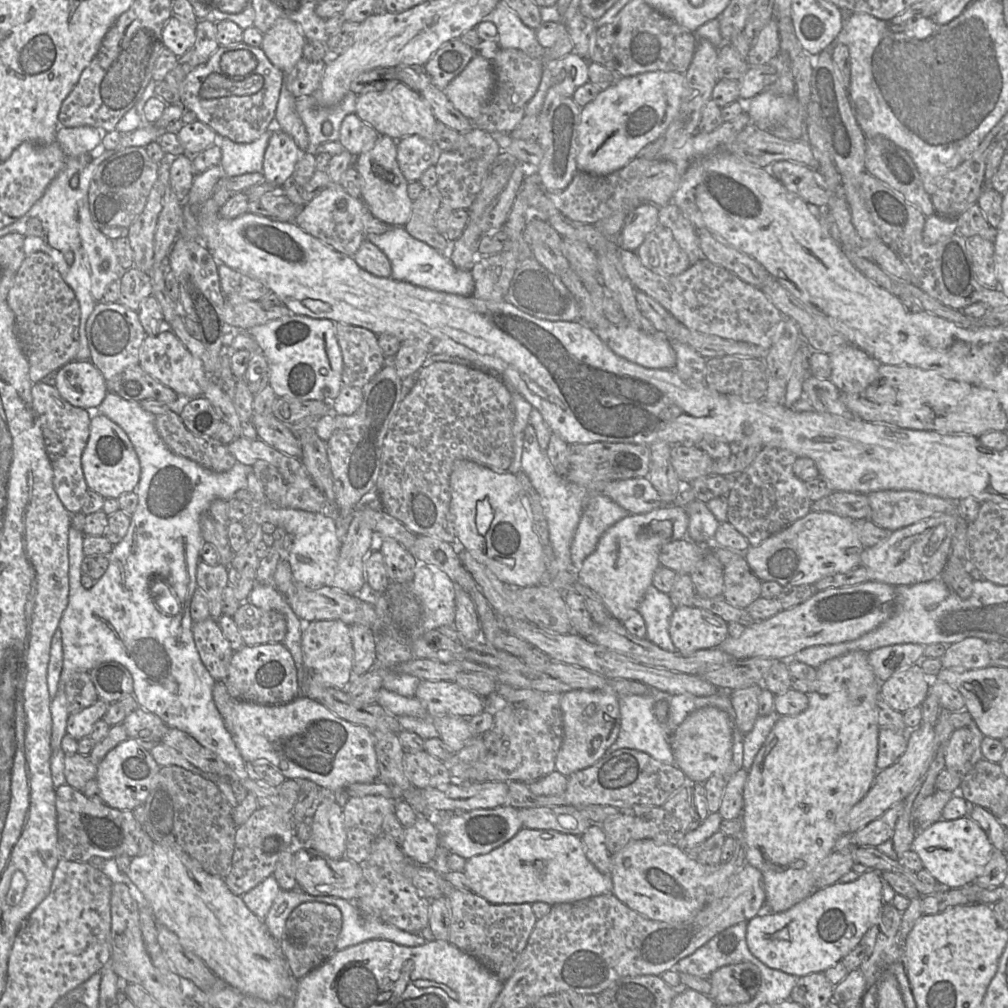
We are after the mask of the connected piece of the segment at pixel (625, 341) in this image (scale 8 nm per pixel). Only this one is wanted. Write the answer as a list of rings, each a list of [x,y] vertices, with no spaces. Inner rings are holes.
[[[602,318],[593,331],[618,356],[650,369],[674,369],[676,353],[670,342],[658,333],[647,333],[627,319],[612,324]]]

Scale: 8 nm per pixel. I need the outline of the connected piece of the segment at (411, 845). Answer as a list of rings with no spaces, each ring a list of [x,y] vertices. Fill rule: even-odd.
[[[417,817],[415,823],[405,828],[400,847],[406,857],[419,865],[429,865],[440,846],[440,836],[433,819]]]

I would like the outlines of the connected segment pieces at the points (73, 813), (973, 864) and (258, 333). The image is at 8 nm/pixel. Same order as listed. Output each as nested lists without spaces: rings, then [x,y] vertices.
[[[67,783],[55,789],[56,791],[56,818],[58,833],[58,849],[60,858],[73,862],[86,863],[94,857],[115,859],[125,855],[129,858],[142,856],[148,853],[154,842],[141,828],[134,818],[132,811],[121,811],[110,808],[105,803],[95,803],[84,794]]]
[[[964,816],[955,820],[939,819],[926,829],[917,831],[911,850],[918,854],[924,869],[928,870],[938,883],[948,888],[959,888],[973,883],[982,874],[995,849],[980,825],[969,816]]]
[[[292,314],[253,326],[247,332],[267,359],[269,384],[277,397],[321,400],[332,404],[343,385],[343,357],[336,337],[335,321]]]

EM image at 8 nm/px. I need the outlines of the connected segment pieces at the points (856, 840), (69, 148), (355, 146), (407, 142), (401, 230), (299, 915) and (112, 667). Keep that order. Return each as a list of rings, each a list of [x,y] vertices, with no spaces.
[[[904,801],[891,806],[879,818],[857,830],[850,837],[850,843],[856,846],[878,846],[891,840],[898,817],[902,813]]]
[[[91,126],[74,128],[58,127],[56,141],[61,146],[65,156],[78,157],[89,154],[91,151],[99,152],[103,129]]]
[[[352,113],[343,119],[338,141],[356,158],[376,142],[378,137],[379,134],[373,127]]]
[[[417,135],[397,141],[398,166],[408,182],[417,182],[426,169],[436,165],[441,153],[434,141]]]
[[[392,227],[380,235],[371,233],[366,238],[383,251],[390,260],[393,279],[439,292],[460,296],[472,295],[475,288],[472,272],[456,268],[448,254],[439,252],[425,242],[415,239],[404,227]]]
[[[306,902],[290,914],[279,947],[287,966],[295,979],[300,979],[324,963],[336,950],[342,929],[342,913],[332,904]]]
[[[100,663],[89,672],[97,696],[107,704],[133,694],[133,680],[129,671],[120,663]]]

